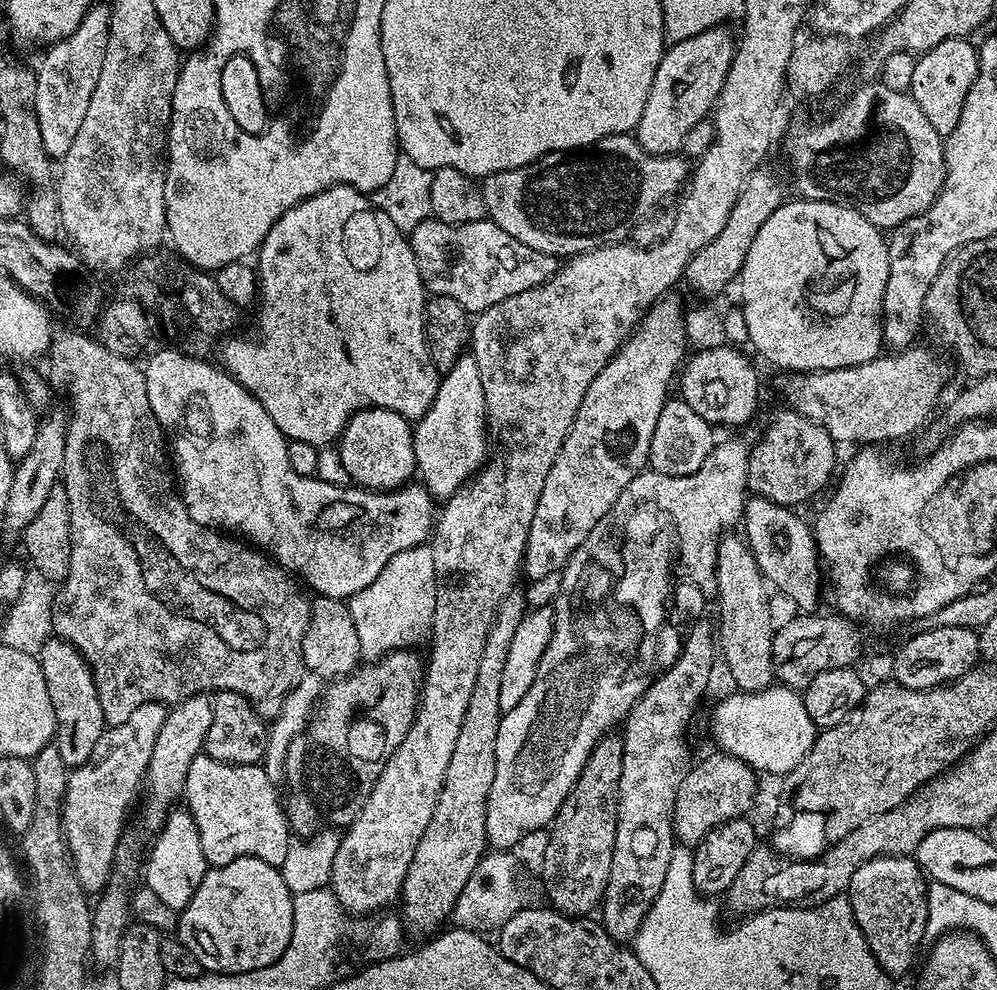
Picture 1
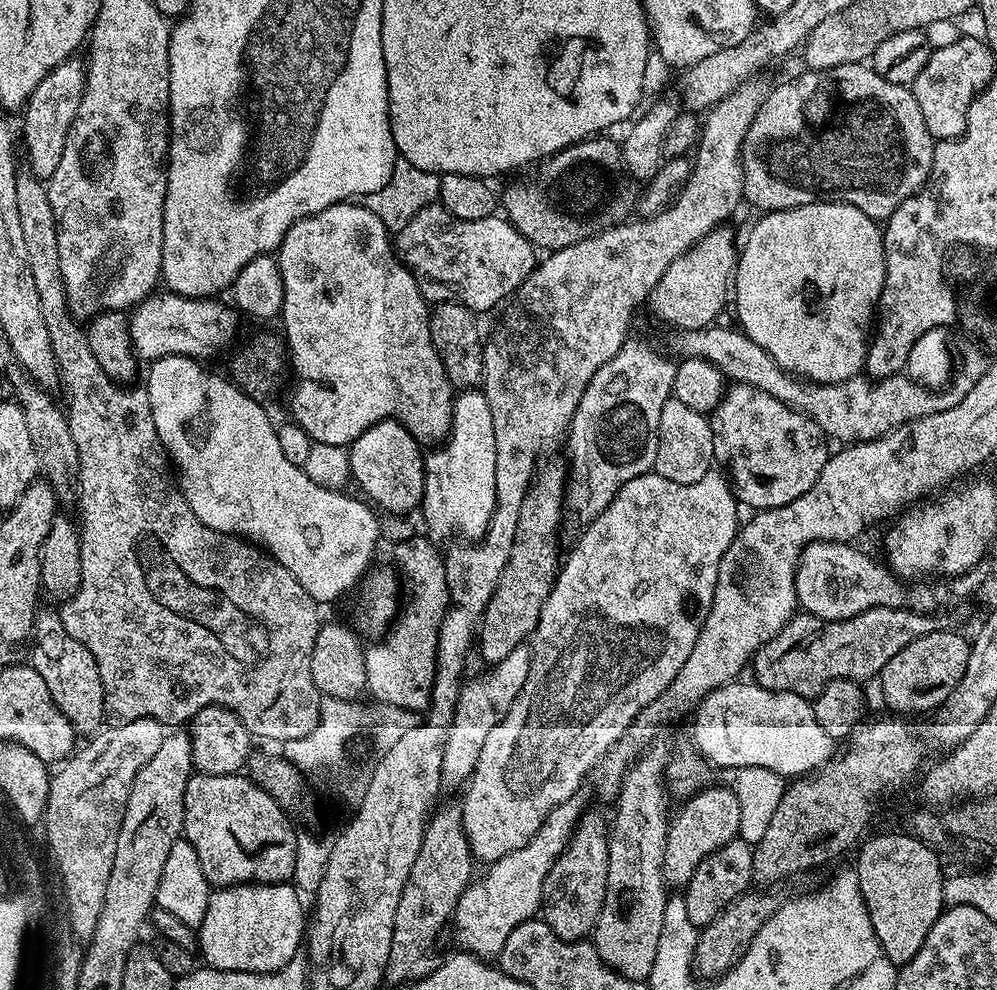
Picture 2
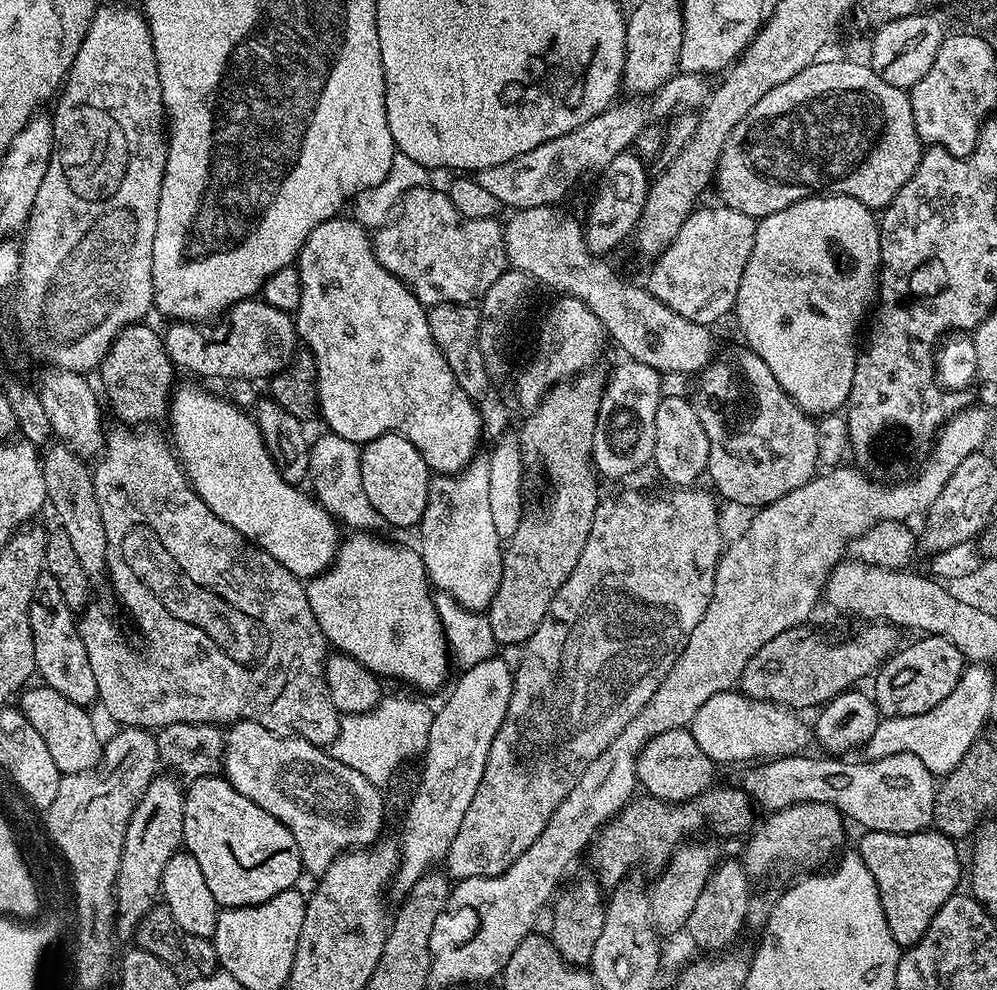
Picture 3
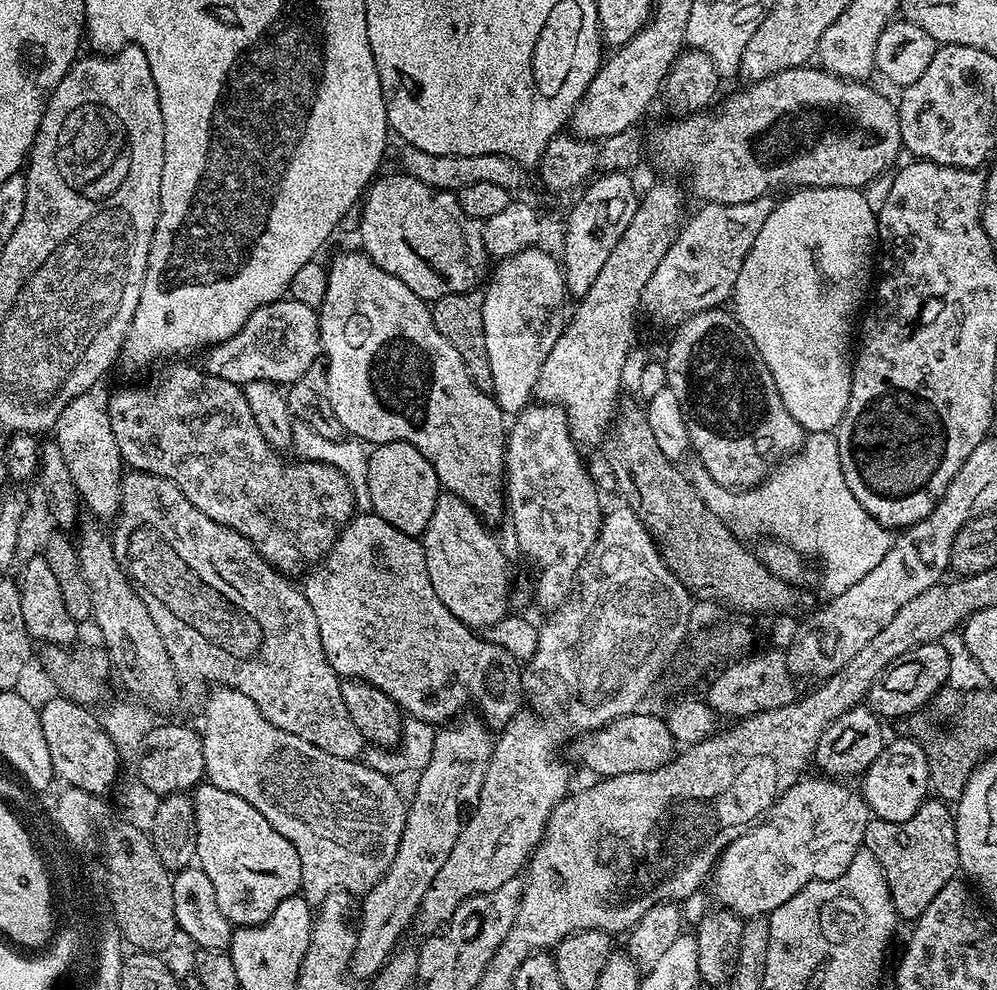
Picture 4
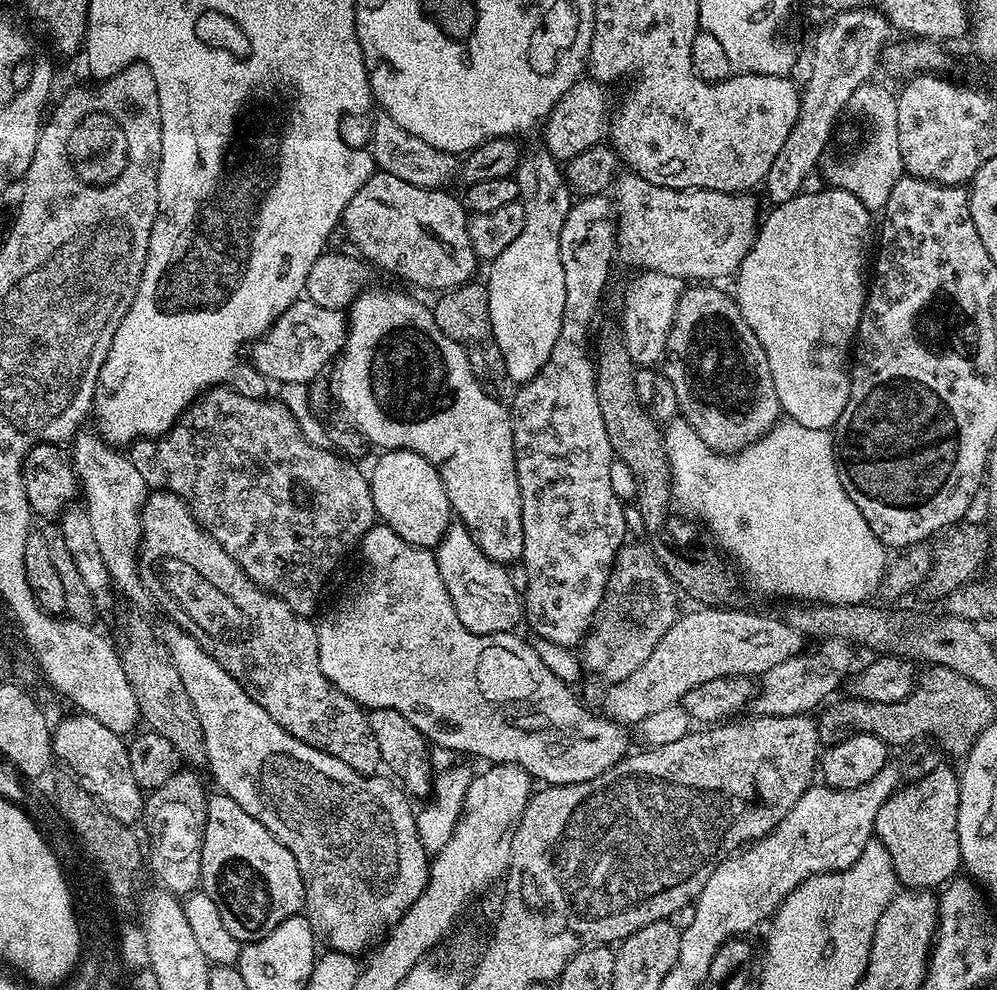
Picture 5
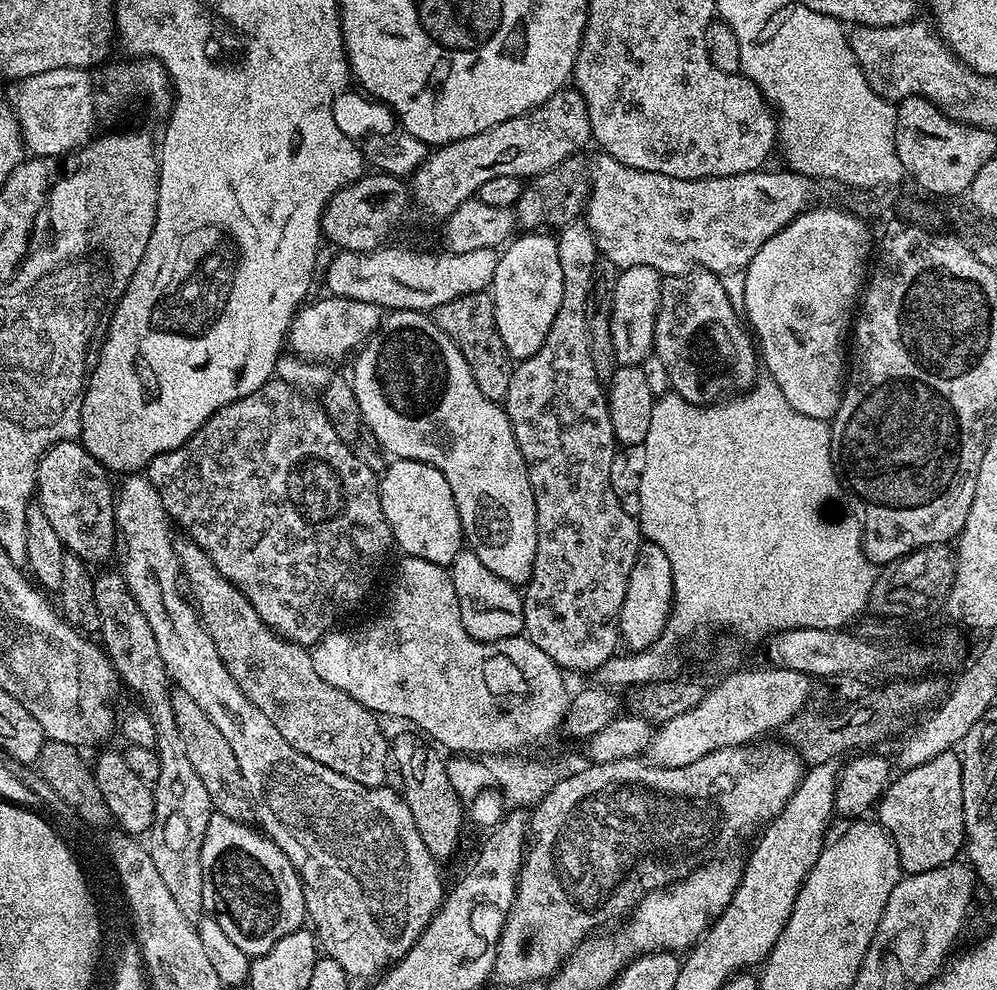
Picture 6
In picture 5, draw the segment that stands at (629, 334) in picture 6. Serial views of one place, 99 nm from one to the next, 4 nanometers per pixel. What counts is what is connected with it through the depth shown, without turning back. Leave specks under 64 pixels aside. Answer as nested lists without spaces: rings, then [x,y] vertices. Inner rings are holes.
[[[647,270],[636,274],[624,292],[624,309],[620,312],[618,336],[626,348],[626,353],[636,366],[656,366],[664,359],[666,338],[674,322],[678,298],[682,291],[682,281],[670,274],[658,274]]]

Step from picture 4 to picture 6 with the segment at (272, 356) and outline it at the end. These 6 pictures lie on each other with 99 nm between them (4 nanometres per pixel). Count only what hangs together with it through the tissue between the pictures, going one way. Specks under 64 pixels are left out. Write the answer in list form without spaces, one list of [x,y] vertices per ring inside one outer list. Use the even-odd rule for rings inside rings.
[[[331,294],[325,295],[325,297],[325,300],[316,300],[313,304],[305,303],[297,311],[296,317],[292,320],[292,327],[288,330],[287,347],[301,361],[332,362],[330,360],[340,360],[347,352],[352,354],[363,348],[380,325],[382,309],[377,304],[358,302]]]

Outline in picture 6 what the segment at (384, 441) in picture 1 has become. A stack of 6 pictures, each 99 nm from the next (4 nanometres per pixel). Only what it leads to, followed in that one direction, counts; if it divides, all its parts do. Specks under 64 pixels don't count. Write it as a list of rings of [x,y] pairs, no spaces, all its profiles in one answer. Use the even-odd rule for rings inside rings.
[[[396,458],[385,467],[379,481],[382,514],[392,531],[395,547],[400,547],[404,556],[450,566],[466,541],[454,494],[450,494],[450,482],[442,478],[442,470],[426,462]]]

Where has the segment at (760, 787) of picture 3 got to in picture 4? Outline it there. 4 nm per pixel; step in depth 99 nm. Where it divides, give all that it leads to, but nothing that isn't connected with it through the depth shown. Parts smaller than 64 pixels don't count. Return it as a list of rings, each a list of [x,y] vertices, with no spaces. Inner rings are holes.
[[[916,738],[896,740],[893,744],[891,741],[883,754],[864,771],[859,784],[858,791],[875,819],[901,824],[914,818],[914,814],[918,814],[918,810],[930,796],[928,753],[925,745]]]

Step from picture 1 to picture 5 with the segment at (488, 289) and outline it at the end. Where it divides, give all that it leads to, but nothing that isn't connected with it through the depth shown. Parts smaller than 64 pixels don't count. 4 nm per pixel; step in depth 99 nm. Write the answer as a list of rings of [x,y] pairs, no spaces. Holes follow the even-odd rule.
[[[373,171],[372,177],[362,186],[362,190],[358,190],[358,194],[354,194],[354,198],[350,198],[350,202],[344,211],[342,228],[348,231],[348,236],[352,239],[352,244],[357,248],[355,251],[359,253],[365,261],[373,262],[380,268],[385,268],[388,272],[393,272],[396,276],[401,276],[404,280],[409,280],[416,288],[440,288],[436,290],[447,290],[450,288],[459,288],[462,284],[467,284],[473,279],[472,271],[478,265],[478,257],[474,246],[470,246],[470,234],[468,233],[469,213],[466,211],[461,197],[459,195],[451,196],[448,190],[433,190],[431,188],[423,188],[422,186],[414,186],[408,182],[404,182],[402,178],[396,178],[391,174]]]

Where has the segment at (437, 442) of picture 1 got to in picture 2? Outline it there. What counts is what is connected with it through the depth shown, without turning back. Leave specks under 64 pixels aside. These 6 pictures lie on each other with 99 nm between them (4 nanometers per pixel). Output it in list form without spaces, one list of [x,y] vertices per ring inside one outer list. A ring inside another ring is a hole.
[[[461,391],[452,402],[451,432],[424,458],[422,513],[427,535],[433,541],[463,538],[475,542],[486,534],[496,509],[495,469],[494,418],[490,418],[490,402],[486,402],[483,391]]]

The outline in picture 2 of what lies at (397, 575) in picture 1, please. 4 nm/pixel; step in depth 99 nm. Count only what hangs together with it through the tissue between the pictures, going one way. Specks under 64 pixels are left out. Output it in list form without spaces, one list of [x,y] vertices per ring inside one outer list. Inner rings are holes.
[[[417,534],[402,543],[393,547],[399,573],[404,577],[406,593],[403,604],[393,620],[391,626],[387,629],[380,641],[374,644],[368,644],[365,647],[364,657],[366,658],[367,674],[367,693],[377,703],[392,705],[399,709],[408,710],[417,714],[423,713],[428,709],[428,702],[432,695],[432,676],[420,664],[414,664],[414,658],[420,658],[424,652],[422,650],[424,642],[428,644],[435,641],[435,636],[439,632],[440,623],[444,620],[445,614],[451,607],[449,598],[449,587],[446,586],[444,559],[439,548],[427,535]]]

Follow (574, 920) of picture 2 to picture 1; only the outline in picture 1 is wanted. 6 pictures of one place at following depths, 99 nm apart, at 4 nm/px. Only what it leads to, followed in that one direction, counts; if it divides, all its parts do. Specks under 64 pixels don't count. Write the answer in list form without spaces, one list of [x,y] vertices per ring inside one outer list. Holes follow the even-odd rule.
[[[605,734],[594,746],[594,750],[590,754],[590,758],[586,758],[586,766],[582,766],[582,774],[578,774],[578,782],[574,782],[574,786],[570,790],[570,794],[562,802],[562,806],[558,810],[555,820],[550,825],[550,831],[547,833],[548,845],[544,848],[544,892],[548,895],[547,903],[555,908],[564,916],[574,916],[577,918],[587,917],[589,914],[601,907],[604,891],[608,885],[610,878],[610,862],[614,858],[614,834],[616,833],[616,815],[618,814],[618,778],[622,778],[622,754],[624,753],[624,741],[619,735]]]

